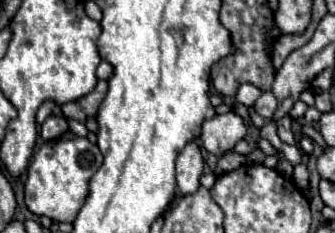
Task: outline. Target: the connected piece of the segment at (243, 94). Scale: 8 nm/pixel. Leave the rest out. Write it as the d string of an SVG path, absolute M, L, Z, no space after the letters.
M241 84L237 94L235 94L235 100L243 106L253 106L253 102L257 100L257 96L261 94L259 88L255 88L253 84Z

